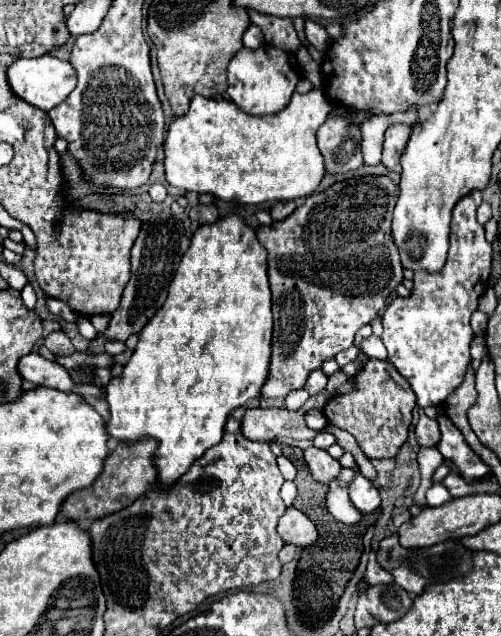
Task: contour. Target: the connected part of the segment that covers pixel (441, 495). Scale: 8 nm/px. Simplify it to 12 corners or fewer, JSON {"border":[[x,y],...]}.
{"border":[[443,483],[427,489],[429,505],[451,501],[451,493]]}

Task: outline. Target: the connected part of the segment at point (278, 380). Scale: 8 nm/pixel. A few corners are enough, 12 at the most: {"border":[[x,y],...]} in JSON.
{"border":[[353,177],[255,229],[263,397],[301,389],[403,281],[399,187]]}

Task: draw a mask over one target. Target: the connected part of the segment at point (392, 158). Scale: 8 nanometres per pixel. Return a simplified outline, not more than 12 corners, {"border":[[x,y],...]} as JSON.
{"border":[[391,125],[385,131],[381,163],[401,171],[399,155],[411,133],[409,125]]}

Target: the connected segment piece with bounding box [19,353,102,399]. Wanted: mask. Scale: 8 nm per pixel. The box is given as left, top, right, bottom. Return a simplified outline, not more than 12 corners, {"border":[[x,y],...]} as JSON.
{"border":[[29,353],[19,361],[25,381],[57,391],[101,397],[96,385],[79,385],[69,371]]}

